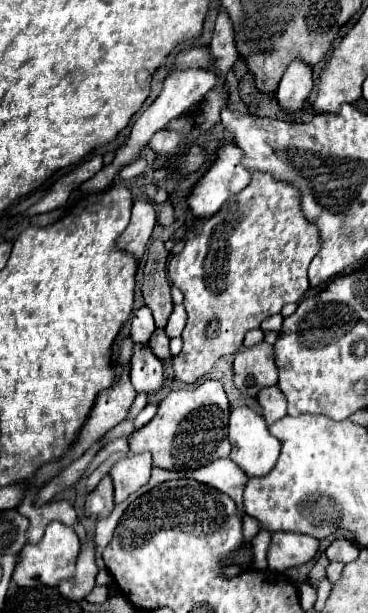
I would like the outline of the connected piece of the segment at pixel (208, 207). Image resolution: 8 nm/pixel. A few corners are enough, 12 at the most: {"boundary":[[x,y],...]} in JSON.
{"boundary":[[235,144],[193,186],[187,206],[209,218],[249,184]]}

